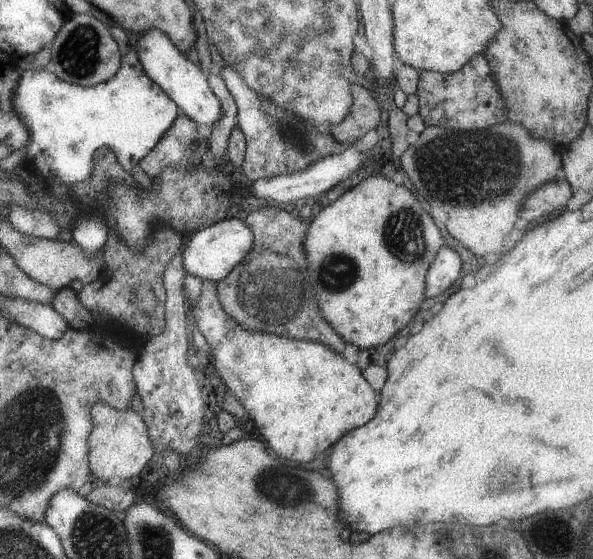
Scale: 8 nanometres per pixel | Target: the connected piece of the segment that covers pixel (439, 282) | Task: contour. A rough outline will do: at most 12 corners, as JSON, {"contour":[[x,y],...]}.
{"contour":[[449,246],[428,272],[430,301],[453,286],[464,266]]}

